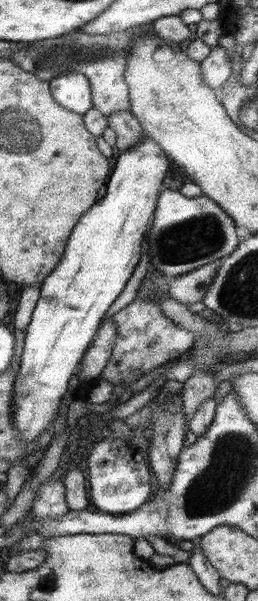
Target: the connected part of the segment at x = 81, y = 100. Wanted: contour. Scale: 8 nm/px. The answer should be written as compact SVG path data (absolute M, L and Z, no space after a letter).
M81 72L60 73L48 83L54 100L72 112L84 116L93 105L90 81Z

